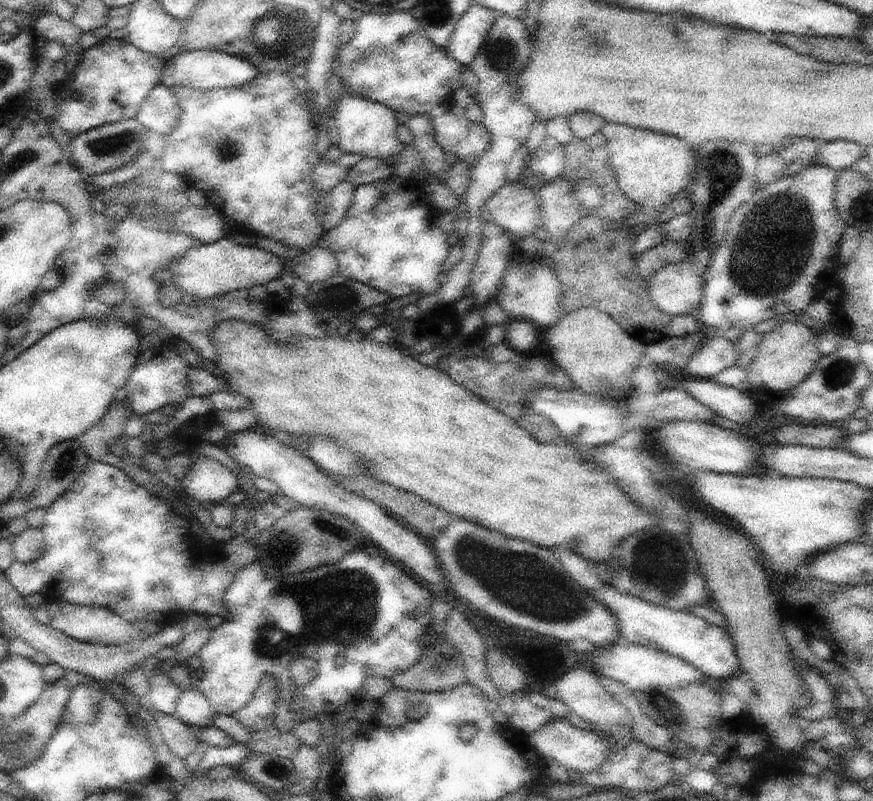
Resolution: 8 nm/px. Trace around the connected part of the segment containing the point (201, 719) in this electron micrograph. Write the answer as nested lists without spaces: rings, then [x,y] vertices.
[[[194,687],[181,692],[174,716],[198,731],[198,728],[213,726],[216,714],[204,694]]]

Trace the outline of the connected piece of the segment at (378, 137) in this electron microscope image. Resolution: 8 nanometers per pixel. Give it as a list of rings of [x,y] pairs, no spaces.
[[[344,95],[336,102],[335,123],[339,129],[338,147],[344,153],[359,155],[367,158],[376,158],[398,163],[405,145],[397,138],[396,112],[388,109],[384,104],[372,101],[362,95]]]

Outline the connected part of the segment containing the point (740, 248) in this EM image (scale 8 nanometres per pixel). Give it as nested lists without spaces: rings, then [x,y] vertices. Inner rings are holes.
[[[814,162],[796,174],[756,190],[750,201],[742,204],[730,220],[727,232],[706,268],[699,268],[703,279],[703,298],[697,316],[704,328],[724,334],[730,328],[742,331],[784,313],[805,313],[821,294],[841,286],[839,274],[840,238],[846,224],[836,211],[836,182],[839,174],[824,164]]]

